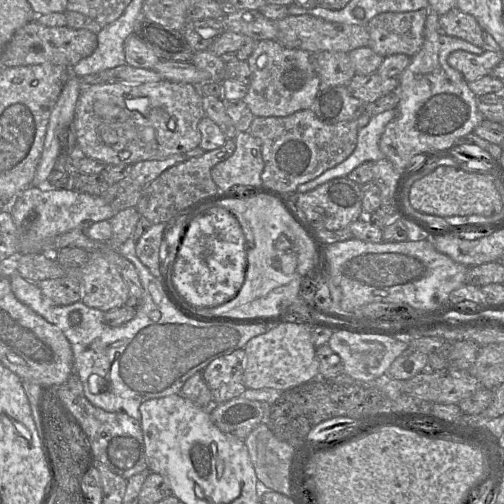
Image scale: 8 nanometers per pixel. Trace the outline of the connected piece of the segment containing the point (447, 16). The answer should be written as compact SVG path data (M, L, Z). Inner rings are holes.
M457 7L441 15L439 25L448 36L458 37L477 47L484 46L483 30L477 20Z

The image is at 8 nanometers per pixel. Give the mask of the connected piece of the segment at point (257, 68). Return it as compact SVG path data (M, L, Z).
M277 40L257 42L247 59L252 80L243 98L254 117L286 117L311 108L320 90L320 79L304 50L286 48Z

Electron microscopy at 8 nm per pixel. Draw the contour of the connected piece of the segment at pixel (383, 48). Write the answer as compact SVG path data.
M425 8L410 12L384 12L367 24L368 46L382 57L405 54L413 57L424 42Z

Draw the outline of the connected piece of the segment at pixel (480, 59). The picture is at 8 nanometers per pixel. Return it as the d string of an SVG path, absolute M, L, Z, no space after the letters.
M456 50L448 57L449 65L459 71L467 82L473 82L483 76L489 75L491 70L503 60L503 53L484 51L481 55Z

